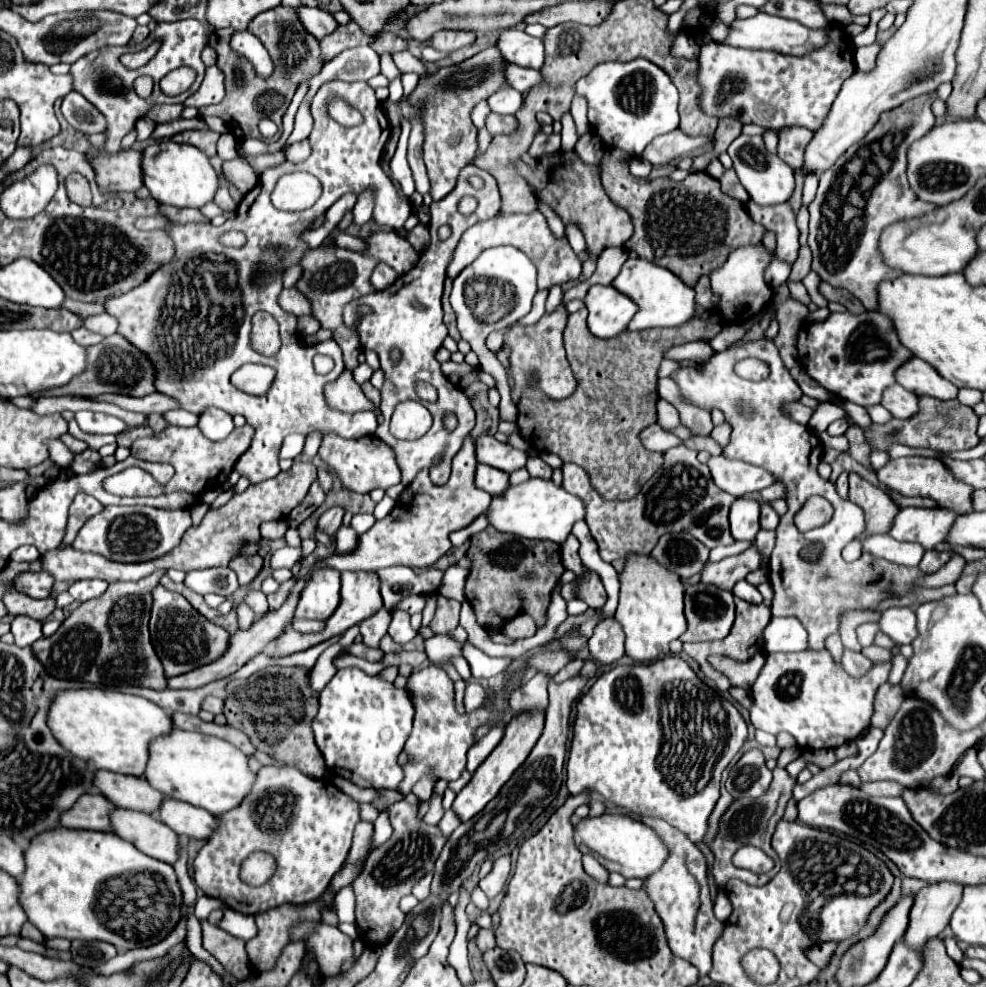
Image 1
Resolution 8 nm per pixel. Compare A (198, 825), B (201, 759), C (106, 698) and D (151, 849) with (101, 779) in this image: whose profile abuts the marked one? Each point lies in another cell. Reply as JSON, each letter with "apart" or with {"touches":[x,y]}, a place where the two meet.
{"A":{"touches":[159,805]},"B":{"touches":[153,786]},"C":{"touches":[119,772]},"D":{"touches":[135,810]}}

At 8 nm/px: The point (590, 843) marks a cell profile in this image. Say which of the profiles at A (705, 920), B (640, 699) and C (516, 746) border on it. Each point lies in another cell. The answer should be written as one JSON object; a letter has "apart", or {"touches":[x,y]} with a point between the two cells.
{"A":{"touches":[661,842]},"B":{"touches":[631,814]},"C":"apart"}

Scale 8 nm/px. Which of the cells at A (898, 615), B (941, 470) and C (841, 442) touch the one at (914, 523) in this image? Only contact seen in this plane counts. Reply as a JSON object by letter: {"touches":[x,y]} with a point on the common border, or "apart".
{"A":"apart","B":{"touches":[947,509]},"C":"apart"}

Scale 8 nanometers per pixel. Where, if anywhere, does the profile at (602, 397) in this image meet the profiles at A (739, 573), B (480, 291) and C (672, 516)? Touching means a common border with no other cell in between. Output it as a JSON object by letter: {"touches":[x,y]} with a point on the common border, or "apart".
{"A":"apart","B":{"touches":[516,413]},"C":{"touches":[600,494]}}

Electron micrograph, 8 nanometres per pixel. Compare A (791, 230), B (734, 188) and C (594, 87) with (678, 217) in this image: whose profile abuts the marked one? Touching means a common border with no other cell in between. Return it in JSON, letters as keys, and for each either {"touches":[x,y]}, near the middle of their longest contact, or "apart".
{"A":{"touches":[753,219]},"B":{"touches":[728,194]},"C":{"touches":[609,147]}}

